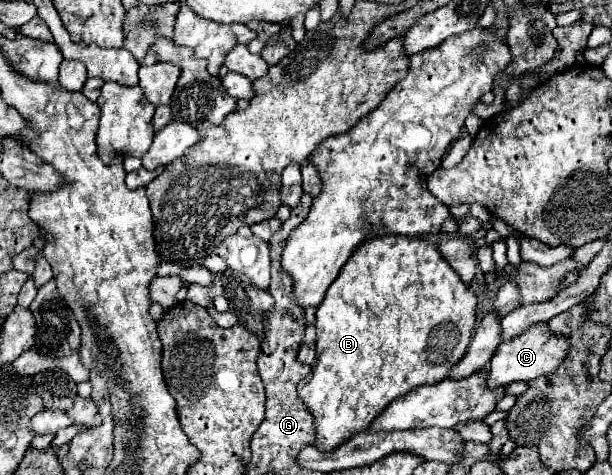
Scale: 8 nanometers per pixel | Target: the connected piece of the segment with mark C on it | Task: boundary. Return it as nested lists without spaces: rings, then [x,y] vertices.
[[[544,324],[530,326],[524,334],[500,344],[500,350],[492,358],[488,388],[508,386],[508,384],[518,382],[518,380],[530,382],[530,380],[536,380],[540,376],[548,376],[556,370],[556,366],[560,366],[564,362],[566,354],[568,354],[568,338],[566,336],[550,332],[548,326],[544,326]]]

